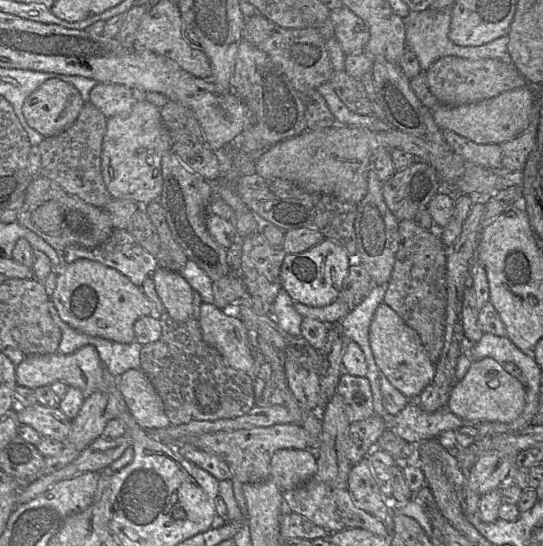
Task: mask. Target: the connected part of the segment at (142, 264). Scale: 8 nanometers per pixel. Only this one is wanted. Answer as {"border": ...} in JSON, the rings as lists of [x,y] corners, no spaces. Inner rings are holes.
{"border":[[[114,229],[109,239],[95,248],[87,249],[79,246],[69,246],[62,252],[64,266],[79,259],[99,262],[107,267],[114,268],[128,277],[133,284],[141,287],[145,279],[152,275],[158,268],[157,258],[147,252],[125,229]]]}

